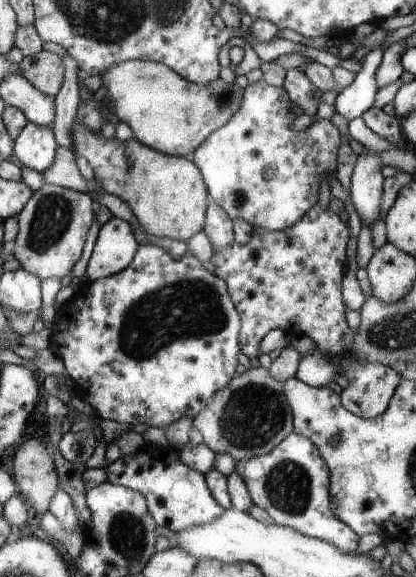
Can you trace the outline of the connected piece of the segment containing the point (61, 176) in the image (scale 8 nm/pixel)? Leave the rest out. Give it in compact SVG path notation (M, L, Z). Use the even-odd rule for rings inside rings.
M58 147L53 165L43 171L43 183L53 184L77 191L88 191L87 181L79 172L75 163L77 156L66 147Z

